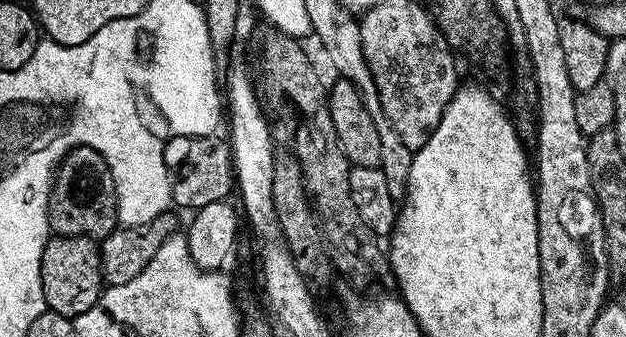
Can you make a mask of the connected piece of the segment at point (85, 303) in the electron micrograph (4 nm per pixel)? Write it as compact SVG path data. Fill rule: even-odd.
M64 234L48 237L41 256L41 284L48 310L73 320L97 304L105 289L99 248L94 238Z

